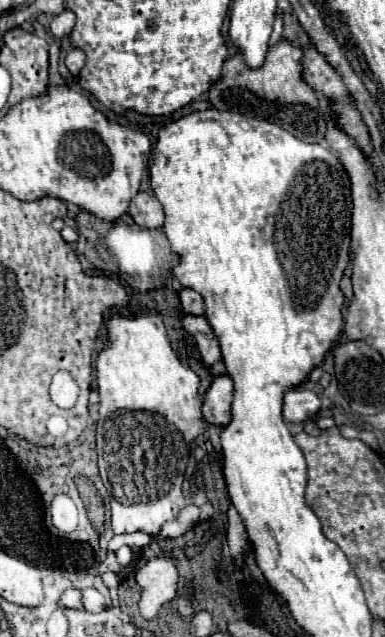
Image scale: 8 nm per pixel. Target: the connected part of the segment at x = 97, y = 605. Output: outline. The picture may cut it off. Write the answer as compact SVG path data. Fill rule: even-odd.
M88 587L88 589L82 589L82 605L86 611L98 613L106 609L106 599L100 591L96 591L94 587Z

